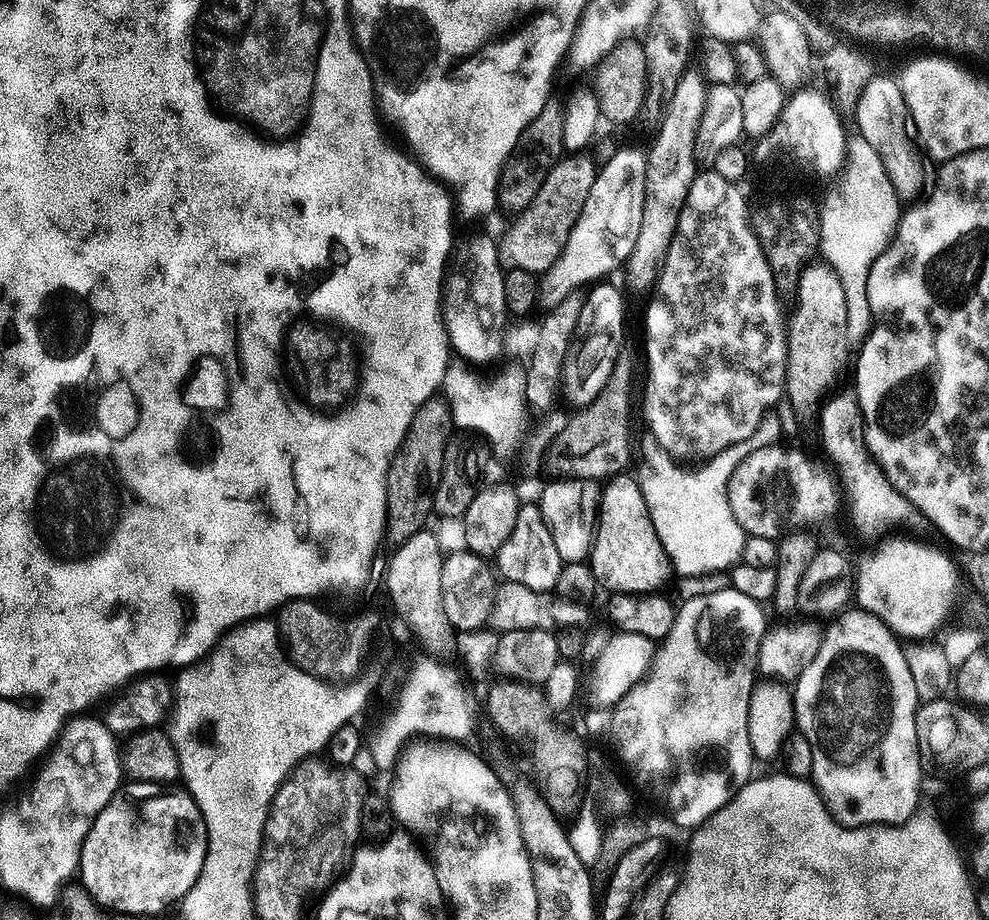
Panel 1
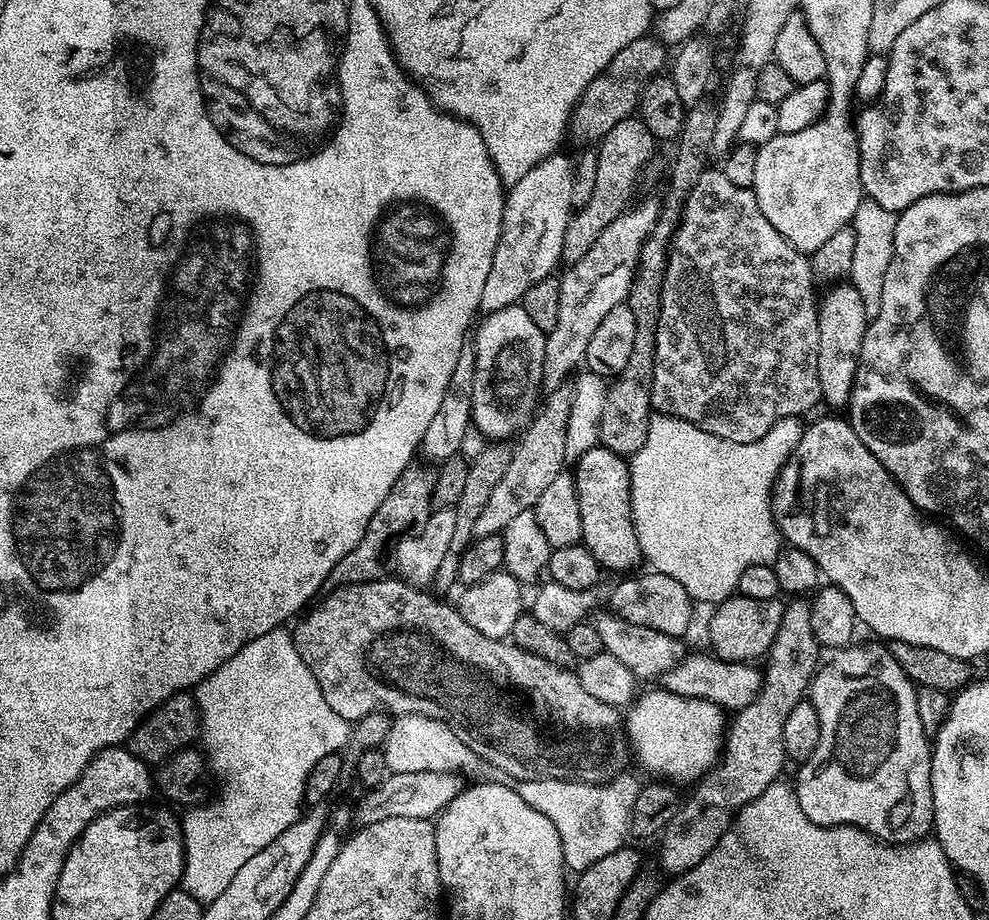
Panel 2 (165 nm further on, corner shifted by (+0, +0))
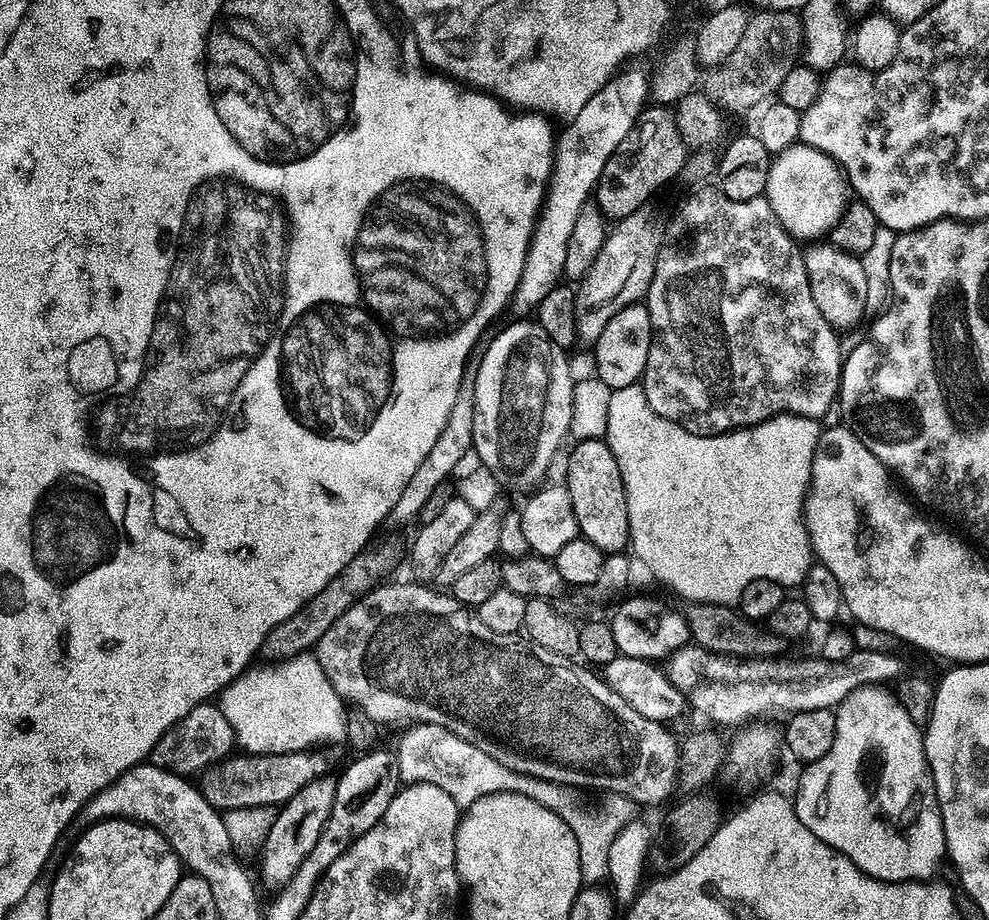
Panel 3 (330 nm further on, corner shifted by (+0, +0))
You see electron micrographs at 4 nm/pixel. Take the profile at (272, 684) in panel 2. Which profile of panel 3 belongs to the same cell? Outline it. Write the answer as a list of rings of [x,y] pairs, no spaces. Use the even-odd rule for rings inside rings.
[[[304,652],[289,660],[271,663],[268,668],[255,668],[245,670],[219,693],[218,706],[230,722],[236,735],[237,745],[245,753],[258,755],[278,755],[287,752],[311,749],[324,742],[336,742],[344,736],[345,703],[339,694],[330,686],[330,678],[322,670],[318,658],[312,652]]]

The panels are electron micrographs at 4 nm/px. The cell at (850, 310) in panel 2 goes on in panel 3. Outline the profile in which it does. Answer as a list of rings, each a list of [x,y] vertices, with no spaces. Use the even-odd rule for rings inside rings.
[[[812,242],[803,249],[806,278],[810,282],[810,294],[814,294],[814,302],[818,310],[822,310],[822,318],[830,322],[837,330],[848,328],[866,316],[866,270],[863,259],[859,255],[835,248],[831,242]]]

